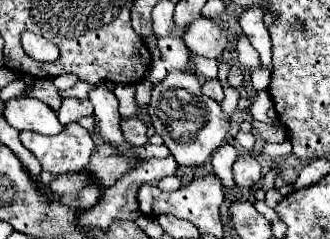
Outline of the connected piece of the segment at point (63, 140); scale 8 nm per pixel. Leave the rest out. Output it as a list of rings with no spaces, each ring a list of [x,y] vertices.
[[[69,124],[57,136],[41,136],[35,132],[19,132],[21,144],[35,154],[41,168],[53,176],[71,170],[83,170],[95,150],[91,134],[79,126]]]

